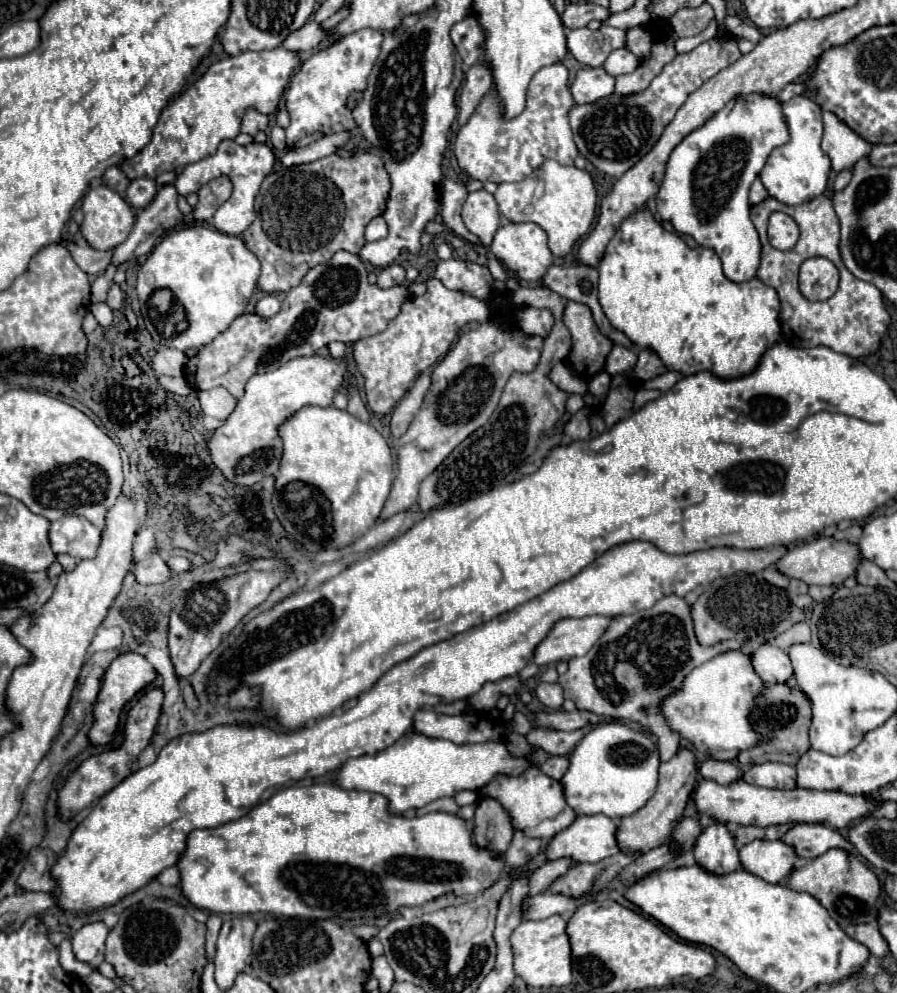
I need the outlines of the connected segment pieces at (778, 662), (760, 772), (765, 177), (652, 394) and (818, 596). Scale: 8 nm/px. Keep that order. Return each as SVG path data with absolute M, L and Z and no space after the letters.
M763 644L751 654L751 660L755 672L763 678L765 684L783 684L793 676L791 660L781 648Z
M781 762L755 764L747 772L743 772L743 780L761 788L777 788L777 790L797 788L795 766L781 764Z
M795 96L789 102L783 102L783 114L789 126L791 140L785 146L779 146L771 152L765 168L761 170L761 182L765 184L769 196L777 198L779 202L805 204L825 192L827 178L831 172L831 160L821 150L821 136L823 136L821 106L807 96Z
M639 390L635 396L635 408L633 410L639 410L643 404L647 404L649 400L655 400L659 396L661 396L659 390Z
M811 586L809 588L809 594L815 602L821 602L821 600L829 600L829 596L833 596L833 588L831 586Z

